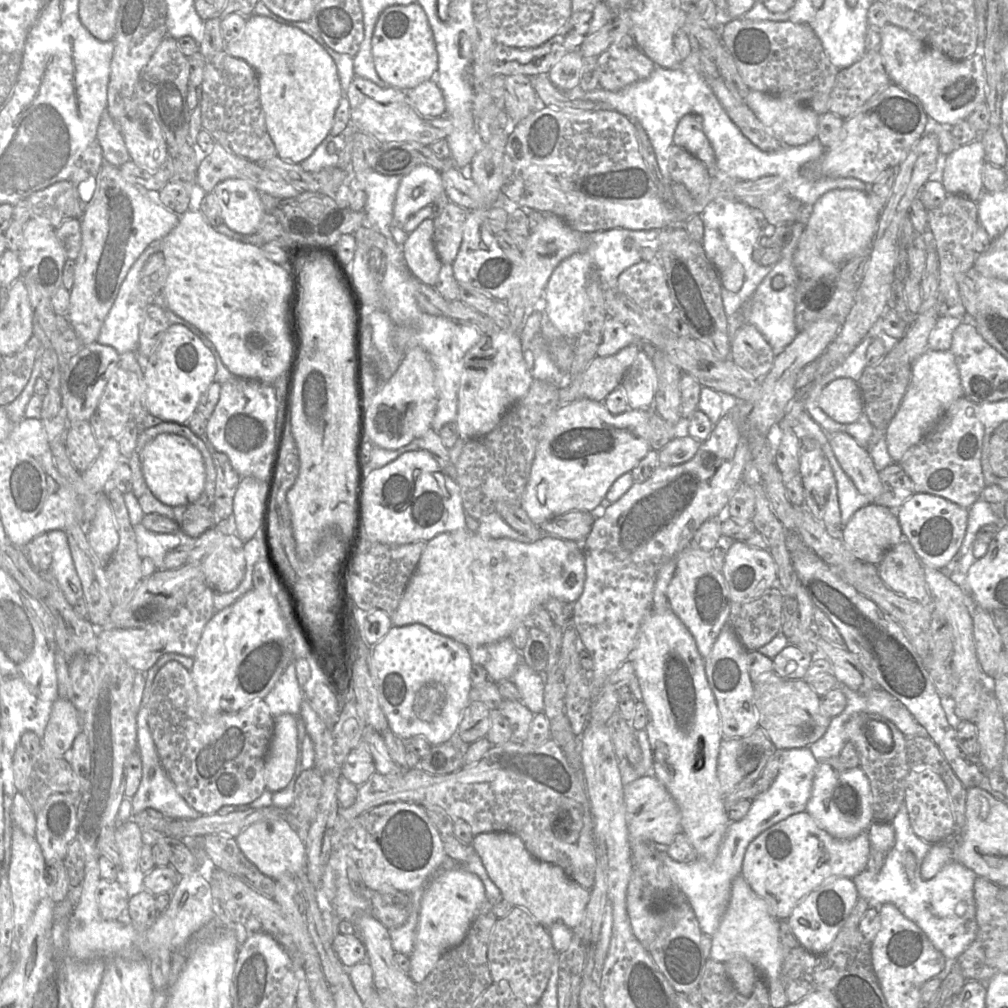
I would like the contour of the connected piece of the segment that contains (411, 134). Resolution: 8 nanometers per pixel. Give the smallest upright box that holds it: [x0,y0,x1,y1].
[345,76,452,145]

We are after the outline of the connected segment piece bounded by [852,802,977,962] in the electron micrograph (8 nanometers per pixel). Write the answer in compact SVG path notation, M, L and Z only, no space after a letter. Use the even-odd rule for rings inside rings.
M904 802L892 820L891 825L895 830L895 843L892 849L885 854L884 864L880 872L871 874L866 869L852 878L859 898L867 900L870 907L880 907L884 903L894 904L908 919L913 921L924 931L933 946L940 951L949 962L955 961L973 942L976 936L977 922L974 882L977 876L972 870L953 859L932 879L923 880L921 877L921 864L932 844L922 840L914 833ZM906 852L911 852L915 856L915 865L913 867L907 868L904 864Z

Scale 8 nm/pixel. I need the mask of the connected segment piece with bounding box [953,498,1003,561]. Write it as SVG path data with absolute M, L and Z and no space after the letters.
M979 498L968 509L966 534L953 561L961 560L968 553L969 548L975 542L975 537L979 529L989 524L1002 525L1003 520L994 513L989 502Z

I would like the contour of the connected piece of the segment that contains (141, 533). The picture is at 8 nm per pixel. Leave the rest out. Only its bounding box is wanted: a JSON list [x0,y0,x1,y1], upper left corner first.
[134,523,192,570]

